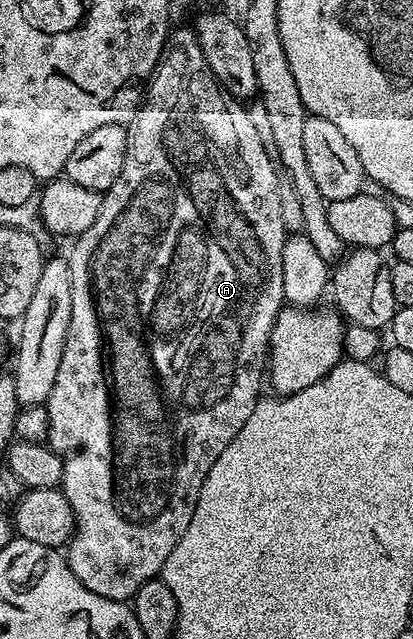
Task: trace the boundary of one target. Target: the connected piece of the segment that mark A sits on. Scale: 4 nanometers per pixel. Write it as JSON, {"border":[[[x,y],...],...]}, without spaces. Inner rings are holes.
{"border":[[[188,26],[185,27],[179,28],[178,31],[176,28],[170,34],[167,46],[161,53],[161,60],[157,62],[157,68],[149,78],[141,100],[141,107],[135,113],[133,120],[127,125],[129,136],[127,137],[127,157],[123,161],[123,173],[119,173],[119,177],[115,177],[115,185],[111,185],[111,189],[102,194],[99,217],[95,217],[95,222],[91,224],[91,229],[87,229],[81,235],[76,236],[74,243],[77,244],[74,245],[73,252],[68,252],[67,258],[71,269],[71,325],[67,329],[67,337],[63,345],[63,361],[59,361],[59,374],[55,377],[55,385],[51,388],[48,401],[43,405],[49,414],[48,446],[62,461],[62,479],[59,487],[60,490],[64,491],[67,501],[71,505],[75,520],[73,537],[67,544],[69,568],[71,573],[75,573],[75,577],[79,577],[79,581],[83,581],[83,585],[87,585],[87,589],[91,589],[91,593],[99,593],[99,597],[107,597],[111,601],[119,601],[120,603],[132,600],[133,595],[145,582],[160,576],[161,570],[165,568],[167,557],[171,557],[171,549],[175,549],[175,545],[179,545],[183,533],[187,533],[187,525],[191,525],[191,513],[195,513],[195,505],[199,501],[199,489],[203,489],[203,481],[207,477],[211,465],[215,465],[219,453],[223,453],[223,449],[227,449],[227,445],[231,445],[235,433],[239,433],[239,429],[243,429],[243,425],[247,425],[247,417],[251,417],[257,400],[262,398],[261,383],[263,387],[263,376],[267,371],[271,329],[275,325],[277,314],[281,312],[281,308],[285,303],[285,294],[283,293],[283,245],[287,238],[287,232],[280,208],[283,191],[281,187],[277,188],[277,173],[279,175],[279,171],[275,166],[274,156],[271,154],[263,135],[263,140],[261,140],[261,135],[257,132],[257,127],[253,124],[252,117],[245,112],[246,104],[240,99],[234,99],[232,93],[226,91],[221,86],[220,81],[211,73],[211,69],[203,57],[203,49],[197,43],[196,31]]]}

